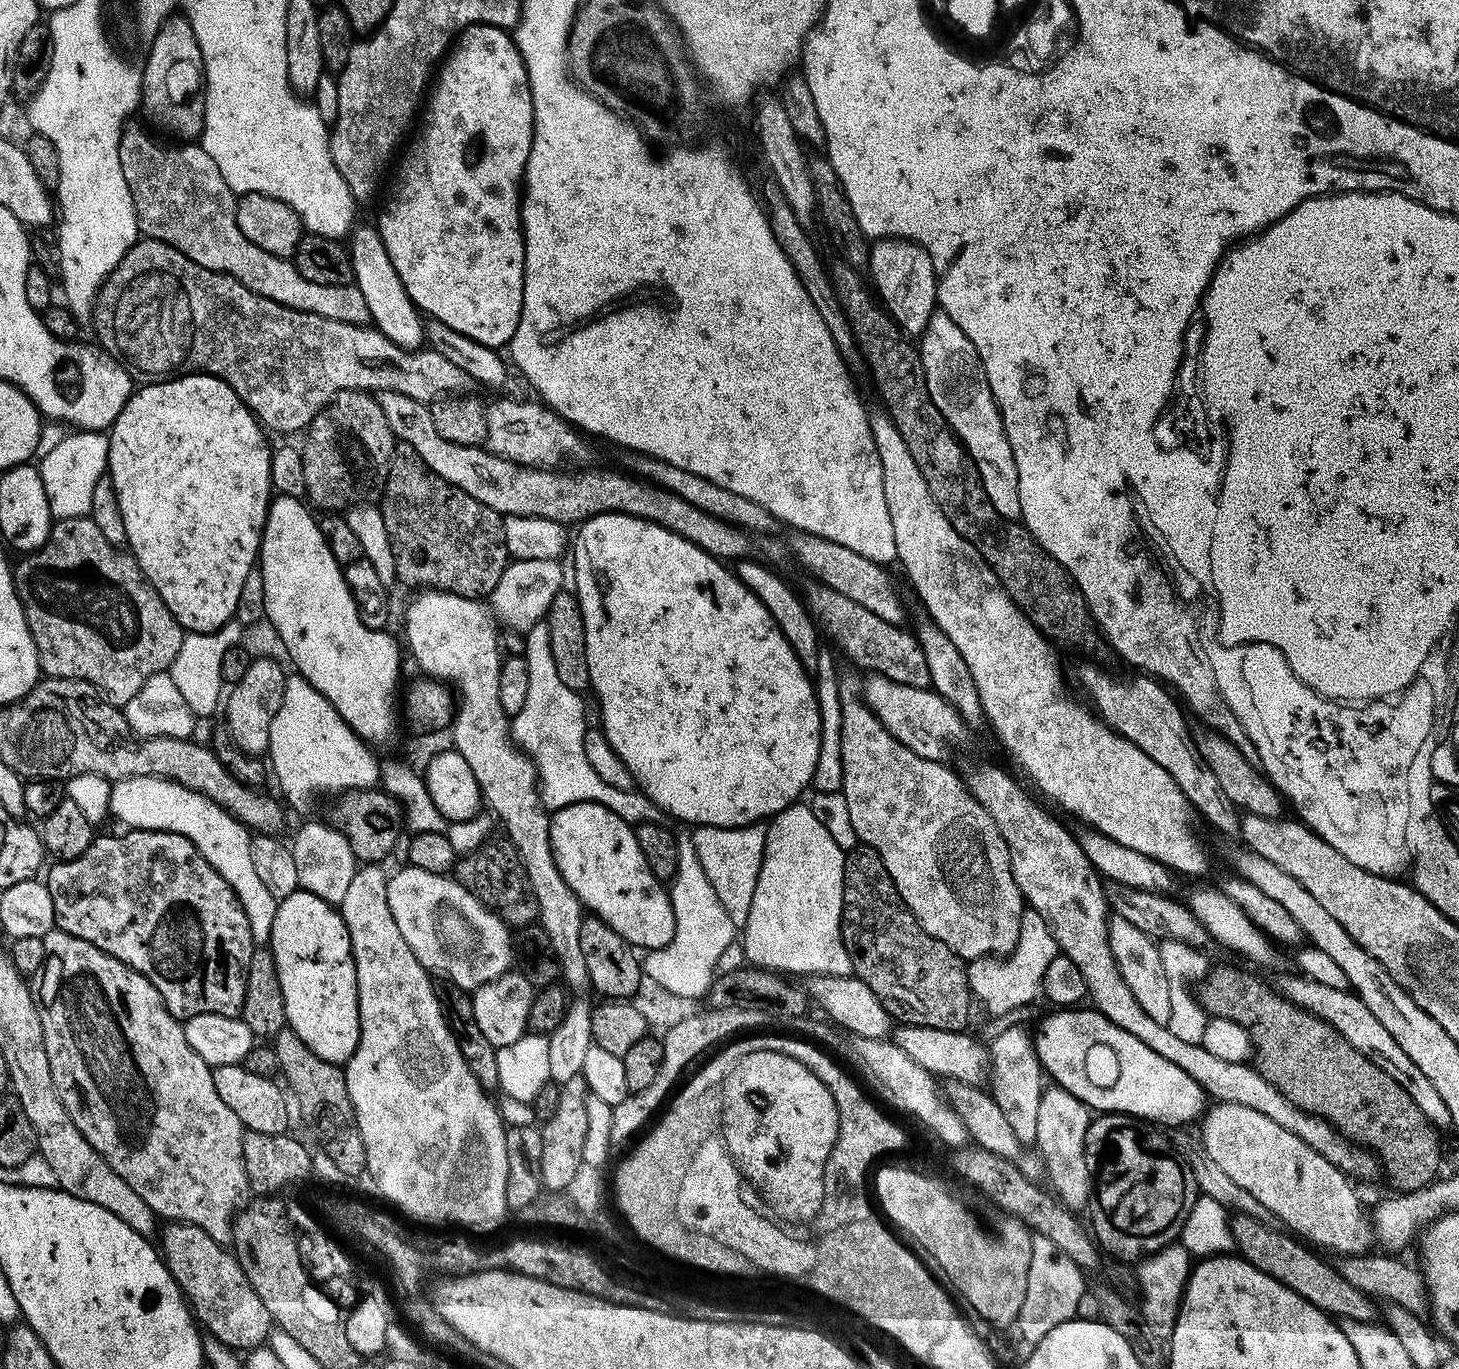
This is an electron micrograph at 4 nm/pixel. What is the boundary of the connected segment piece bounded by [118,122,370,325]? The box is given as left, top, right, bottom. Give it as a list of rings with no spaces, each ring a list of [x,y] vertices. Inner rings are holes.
[[[125,123],[120,133],[118,158],[122,162],[122,178],[126,178],[126,186],[130,186],[130,198],[134,202],[136,221],[140,232],[147,239],[161,240],[174,246],[186,258],[198,262],[198,266],[206,266],[206,270],[224,272],[232,276],[242,286],[246,286],[254,294],[262,298],[270,298],[279,304],[290,306],[294,310],[322,314],[322,318],[334,318],[334,322],[350,322],[351,324],[369,323],[370,317],[366,298],[362,298],[362,290],[356,288],[355,283],[342,286],[318,286],[318,282],[306,282],[302,274],[298,274],[295,263],[291,259],[274,254],[266,254],[266,250],[258,250],[242,230],[238,230],[236,221],[237,193],[226,186],[222,178],[222,170],[214,163],[214,158],[206,154],[203,146],[196,142],[176,142],[173,148],[159,144],[152,136],[144,133],[140,124]]]

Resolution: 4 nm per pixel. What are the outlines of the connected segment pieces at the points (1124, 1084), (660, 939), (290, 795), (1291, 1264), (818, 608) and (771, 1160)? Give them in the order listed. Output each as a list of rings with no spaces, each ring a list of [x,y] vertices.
[[[1076,1006],[1071,1010],[1052,1010],[1052,1013],[1045,1018],[1040,1024],[1040,1029],[1034,1032],[1034,1047],[1036,1056],[1040,1060],[1041,1069],[1045,1073],[1048,1072],[1053,1076],[1055,1083],[1061,1088],[1065,1088],[1070,1094],[1074,1094],[1074,1098],[1082,1101],[1089,1110],[1095,1110],[1100,1114],[1123,1114],[1133,1118],[1141,1116],[1144,1120],[1157,1120],[1160,1124],[1178,1124],[1174,1126],[1188,1126],[1192,1119],[1199,1117],[1205,1111],[1206,1093],[1200,1088],[1198,1082],[1194,1078],[1190,1078],[1190,1074],[1186,1074],[1186,1070],[1178,1070],[1178,1066],[1174,1066],[1174,1062],[1166,1062],[1166,1058],[1162,1058],[1158,1054],[1154,1054],[1154,1050],[1150,1050],[1150,1046],[1146,1046],[1146,1042],[1138,1042],[1138,1038],[1134,1038],[1134,1034],[1126,1034],[1126,1030],[1122,1030],[1118,1026],[1114,1026],[1114,1022],[1110,1022],[1101,1012],[1093,1010],[1091,1007]]]
[[[578,802],[551,813],[548,829],[554,862],[591,915],[610,926],[636,950],[664,948],[674,938],[676,923],[669,889],[654,873],[638,846],[636,829],[606,806]]]
[[[292,674],[285,679],[282,704],[270,726],[267,755],[289,805],[304,806],[322,792],[339,794],[375,787],[381,779],[381,761],[373,752],[304,678]]]
[[[1235,1213],[1229,1219],[1229,1224],[1233,1245],[1241,1259],[1250,1262],[1263,1273],[1270,1274],[1275,1281],[1282,1282],[1288,1289],[1306,1298],[1315,1308],[1344,1320],[1373,1323],[1377,1319],[1375,1301],[1367,1293],[1346,1282],[1332,1264],[1324,1262],[1319,1253],[1291,1233],[1274,1230],[1275,1227],[1241,1213]]]
[[[812,582],[808,596],[806,592],[806,603],[817,625],[825,633],[828,631],[836,639],[837,646],[858,667],[865,668],[865,673],[877,672],[894,682],[915,688],[927,688],[931,685],[930,669],[922,646],[912,632],[907,632],[907,627],[878,618],[878,614],[866,610],[866,606],[858,606],[858,602],[846,598],[846,594],[838,594],[838,590],[834,590],[829,584]]]
[[[758,1050],[743,1056],[724,1078],[720,1126],[724,1129],[726,1150],[736,1163],[737,1173],[747,1183],[749,1180],[764,1191],[765,1198],[772,1203],[777,1212],[775,1215],[781,1221],[812,1222],[816,1219],[822,1206],[823,1171],[838,1136],[838,1106],[834,1106],[830,1090],[814,1078],[805,1064],[774,1050]]]

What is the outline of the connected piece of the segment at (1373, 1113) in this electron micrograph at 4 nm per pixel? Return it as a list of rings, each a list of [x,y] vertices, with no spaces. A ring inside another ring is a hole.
[[[1213,967],[1206,982],[1201,983],[1199,988],[1199,1002],[1209,1017],[1221,1016],[1230,1022],[1238,1022],[1238,1026],[1248,1031],[1254,1049],[1255,1067],[1259,1068],[1266,1082],[1286,1094],[1286,1098],[1290,1098],[1294,1106],[1306,1110],[1311,1116],[1321,1116],[1323,1120],[1333,1124],[1347,1140],[1367,1148],[1382,1165],[1382,1172],[1392,1179],[1393,1186],[1400,1188],[1396,1190],[1404,1194],[1417,1192],[1420,1188],[1428,1187],[1441,1175],[1441,1133],[1423,1116],[1410,1094],[1370,1058],[1350,1046],[1334,1026],[1306,1009],[1299,1008],[1295,1002],[1280,995],[1271,983],[1263,984],[1258,977],[1251,976],[1240,968]]]

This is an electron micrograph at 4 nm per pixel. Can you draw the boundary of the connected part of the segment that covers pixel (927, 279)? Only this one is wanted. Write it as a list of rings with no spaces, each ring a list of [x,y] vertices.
[[[886,236],[871,245],[866,272],[870,280],[872,275],[871,283],[879,303],[896,325],[909,337],[919,337],[926,330],[931,316],[938,311],[938,274],[930,254],[914,240]]]

